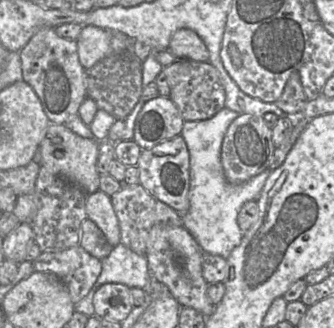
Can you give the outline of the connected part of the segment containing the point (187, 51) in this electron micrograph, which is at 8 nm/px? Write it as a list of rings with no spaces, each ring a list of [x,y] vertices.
[[[181,28],[173,33],[168,51],[177,59],[208,62],[210,57],[209,51],[200,36],[188,28]]]

